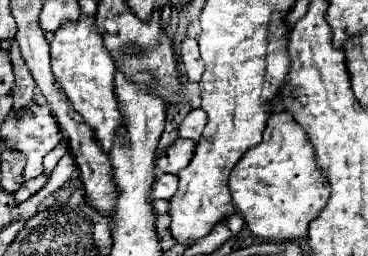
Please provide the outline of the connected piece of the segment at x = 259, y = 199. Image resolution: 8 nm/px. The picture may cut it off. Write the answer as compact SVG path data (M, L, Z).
M289 112L273 114L261 144L247 150L229 176L229 190L247 228L263 240L297 240L309 230L311 220L323 210L329 188L327 176L317 164L307 134Z

